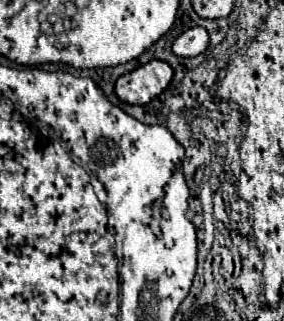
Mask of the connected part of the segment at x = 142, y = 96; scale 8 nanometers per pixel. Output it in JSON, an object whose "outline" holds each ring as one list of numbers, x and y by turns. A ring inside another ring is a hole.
{"outline":[[149,61,135,71,123,75,115,83,115,93,121,101,131,105,145,105,149,99,161,95,173,79,173,69,165,61]]}

